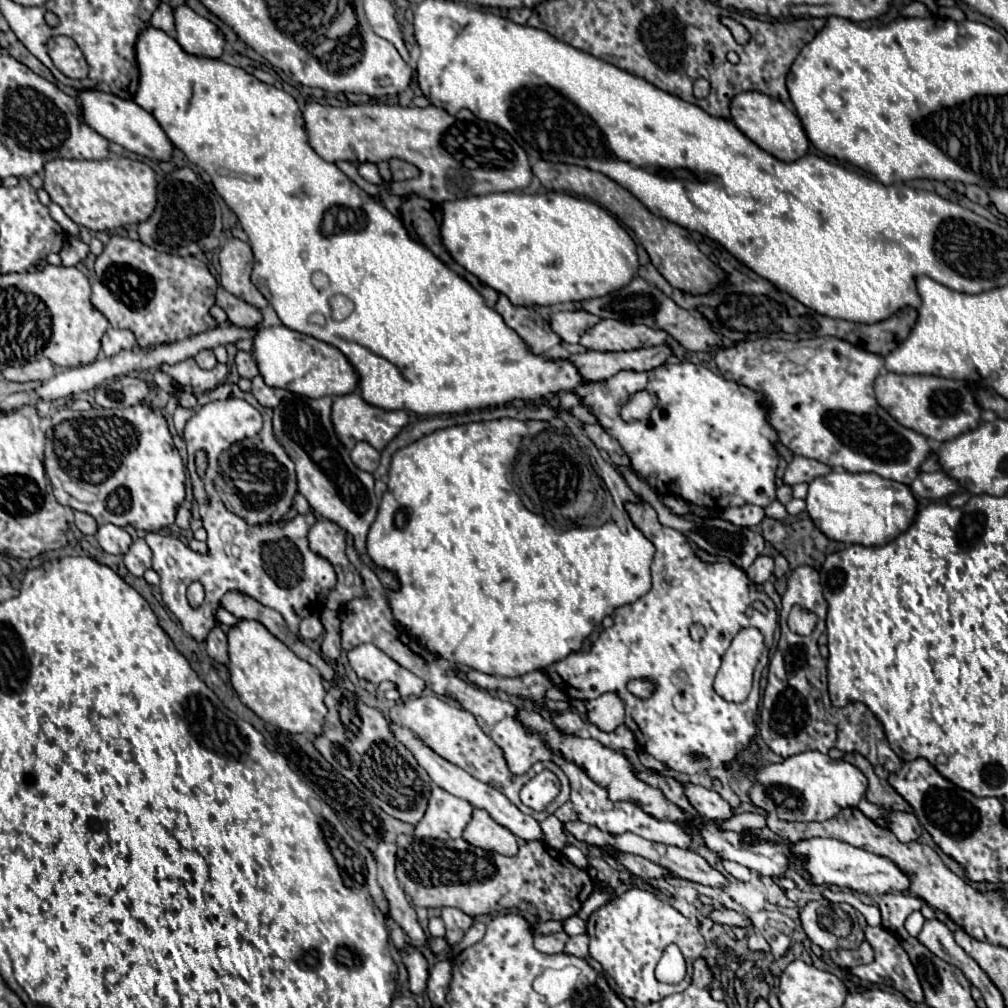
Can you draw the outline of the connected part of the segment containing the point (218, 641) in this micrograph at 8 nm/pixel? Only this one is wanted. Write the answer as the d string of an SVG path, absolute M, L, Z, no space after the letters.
M215 624L215 628L211 628L211 632L205 638L205 644L207 644L207 654L215 662L225 664L229 660L229 656L227 656L227 638L225 638L225 632L219 624Z

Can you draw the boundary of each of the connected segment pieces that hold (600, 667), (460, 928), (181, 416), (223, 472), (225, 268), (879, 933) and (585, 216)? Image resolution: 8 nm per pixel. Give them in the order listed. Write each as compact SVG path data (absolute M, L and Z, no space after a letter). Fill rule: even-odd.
M643 500L639 503L627 502L625 509L631 522L647 540L653 542L657 548L655 560L653 560L653 588L633 604L625 604L613 612L613 626L605 628L593 648L589 652L576 652L567 656L565 660L559 660L553 664L553 668L545 668L545 674L553 680L555 686L559 686L569 698L575 700L591 700L601 696L603 692L617 692L621 700L625 702L625 712L631 716L641 732L639 744L645 752L649 752L653 758L663 762L667 768L695 774L699 770L709 770L719 766L719 762L727 764L731 758L735 758L739 752L743 752L749 742L753 740L757 726L755 726L755 714L759 704L759 690L751 692L749 698L743 704L727 702L713 690L713 678L721 666L721 656L727 652L733 636L741 628L757 626L763 636L767 648L773 644L773 632L777 628L777 612L775 604L767 594L759 594L755 584L743 574L741 568L735 568L731 562L705 563L701 562L687 538L673 530L659 524L655 510ZM761 600L767 606L767 614L759 614L759 618L751 618L745 614L745 610L751 606L751 602ZM691 624L703 624L705 626L705 638L697 644L689 638L689 626ZM633 678L649 680L655 690L649 698L637 698L633 696L625 686ZM695 756L701 756L703 760L695 760Z
M443 908L441 910L441 918L443 918L445 928L447 928L445 940L449 944L449 956L453 956L453 946L457 946L463 940L465 932L473 924L473 918L467 916L465 912L461 912L459 908Z
M177 408L175 410L175 416L173 416L173 422L175 422L175 430L179 434L183 434L183 428L185 428L185 422L191 418L191 410L185 410L185 408Z
M227 382L207 392L199 402L205 404L219 398L247 398L247 402L261 412L263 430L257 436L243 440L231 446L231 450L223 452L223 456L219 458L219 476L215 480L215 488L219 490L223 504L237 516L245 518L249 524L255 526L265 522L279 522L293 504L293 496L297 492L297 476L295 476L295 464L273 436L273 426L271 426L273 410L261 406L253 394L241 392L237 384L227 384Z
M231 238L223 244L219 252L221 264L221 286L235 294L237 298L245 300L247 304L263 310L269 302L251 282L251 268L253 268L253 252L247 242Z
M867 926L865 938L867 938L867 942L871 944L871 948L875 952L875 960L871 964L867 964L867 966L851 968L851 974L859 976L861 980L873 982L873 984L889 984L895 990L899 990L901 994L905 994L911 1002L921 1004L923 1002L923 990L921 990L921 984L919 984L915 966L911 964L911 960L909 960L907 952L903 950L901 942L889 930L885 930L885 928L873 928L873 926Z
M495 192L443 202L441 238L455 262L475 274L483 284L505 294L515 306L553 306L599 298L627 286L639 268L635 242L617 220L595 202L563 192L535 196L523 192Z

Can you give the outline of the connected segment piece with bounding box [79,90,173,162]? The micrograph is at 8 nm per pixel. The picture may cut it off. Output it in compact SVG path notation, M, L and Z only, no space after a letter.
M99 90L79 92L79 100L81 100L81 110L83 110L85 122L95 132L99 132L103 138L123 146L125 150L131 150L139 156L145 156L149 160L159 160L159 162L171 160L171 156L173 156L171 140L167 138L167 134L163 132L159 122L147 110L137 106L133 100L125 100L125 98L105 94Z

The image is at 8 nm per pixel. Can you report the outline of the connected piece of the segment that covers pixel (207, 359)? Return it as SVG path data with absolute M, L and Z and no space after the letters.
M203 350L203 352L199 352L199 354L195 356L195 360L197 360L197 364L199 364L201 368L205 368L205 370L209 370L209 368L213 368L213 366L217 364L213 350Z

